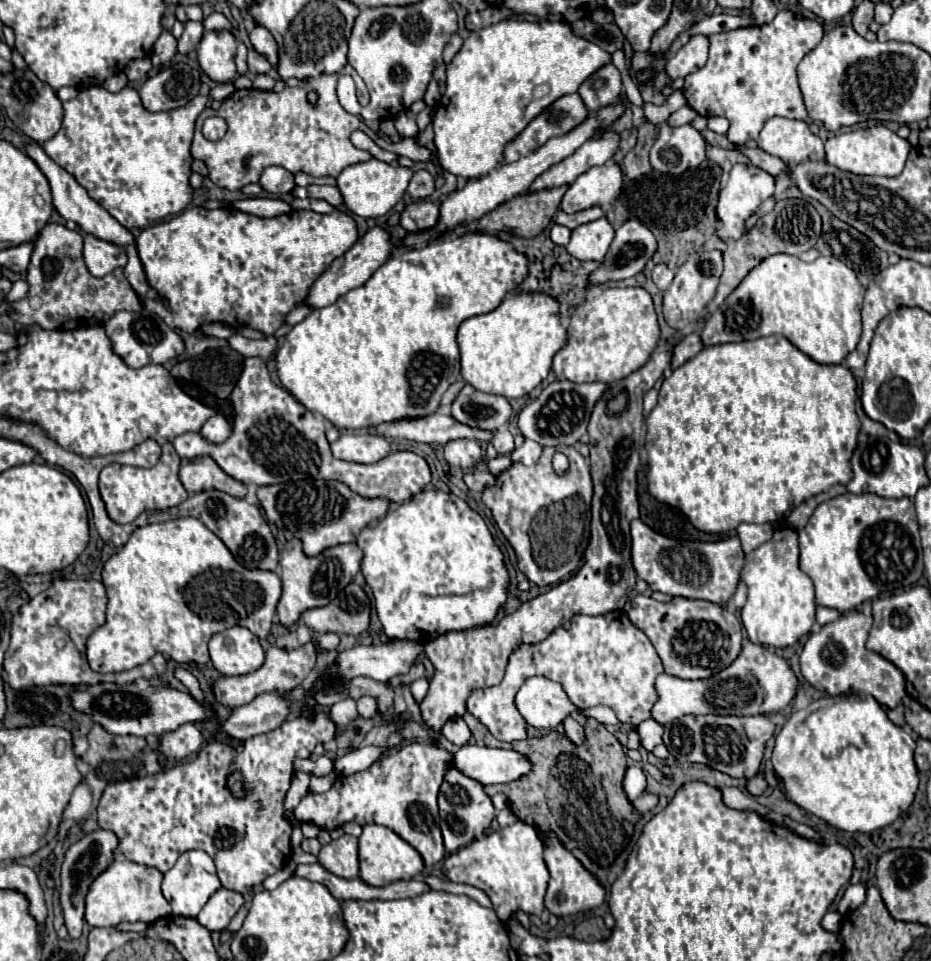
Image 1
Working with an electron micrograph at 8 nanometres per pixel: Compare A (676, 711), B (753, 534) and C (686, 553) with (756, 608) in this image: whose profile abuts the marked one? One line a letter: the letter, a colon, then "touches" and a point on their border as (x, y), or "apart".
A: touches (760, 644)
B: touches (763, 543)
C: touches (743, 567)

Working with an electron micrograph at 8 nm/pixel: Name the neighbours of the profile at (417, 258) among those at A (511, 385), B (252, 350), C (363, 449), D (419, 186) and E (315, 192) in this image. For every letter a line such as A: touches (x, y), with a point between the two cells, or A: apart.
A: touches (474, 316)
B: touches (276, 350)
C: touches (354, 430)
D: apart
E: apart

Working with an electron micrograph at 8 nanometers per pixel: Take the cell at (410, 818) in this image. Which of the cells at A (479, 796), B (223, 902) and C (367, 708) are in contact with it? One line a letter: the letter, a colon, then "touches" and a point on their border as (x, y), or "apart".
A: touches (438, 811)
B: apart
C: apart

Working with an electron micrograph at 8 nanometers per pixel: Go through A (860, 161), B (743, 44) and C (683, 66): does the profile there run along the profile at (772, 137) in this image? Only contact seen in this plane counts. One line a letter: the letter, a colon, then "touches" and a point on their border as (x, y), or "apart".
A: touches (824, 151)
B: touches (779, 116)
C: apart

